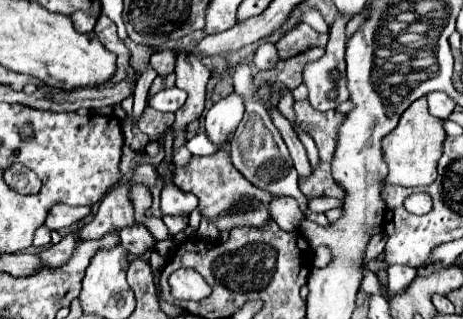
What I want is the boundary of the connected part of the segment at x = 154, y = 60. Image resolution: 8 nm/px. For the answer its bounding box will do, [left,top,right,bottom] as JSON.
[150,51,176,77]

